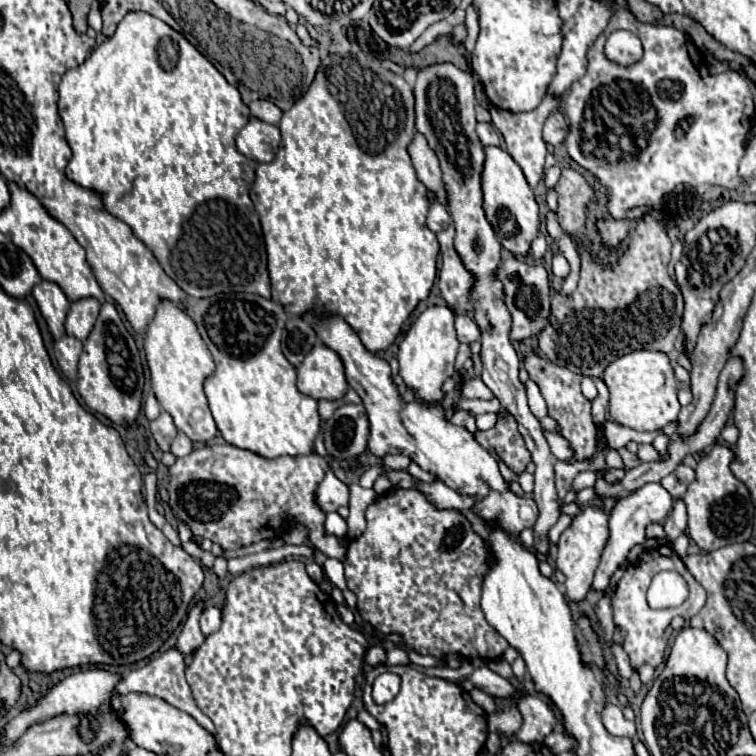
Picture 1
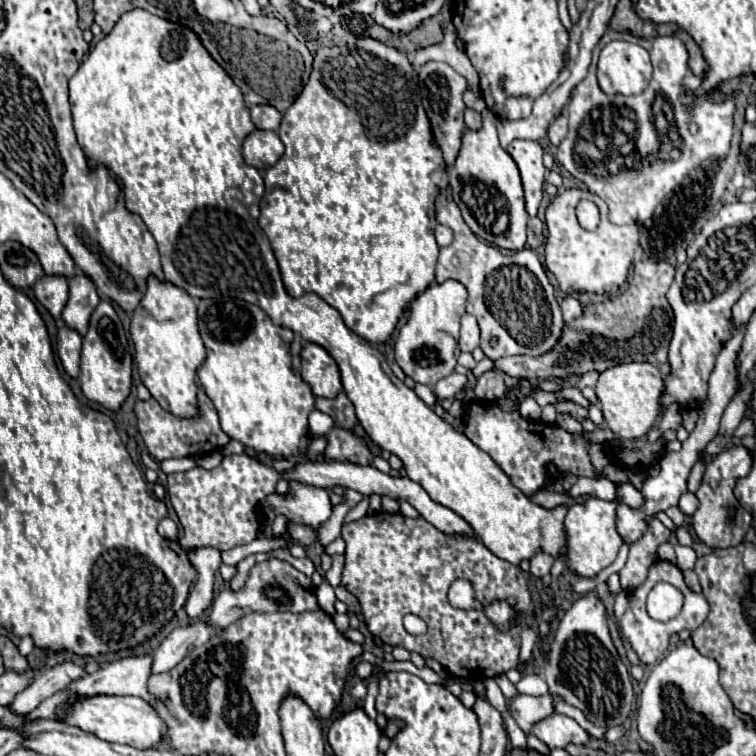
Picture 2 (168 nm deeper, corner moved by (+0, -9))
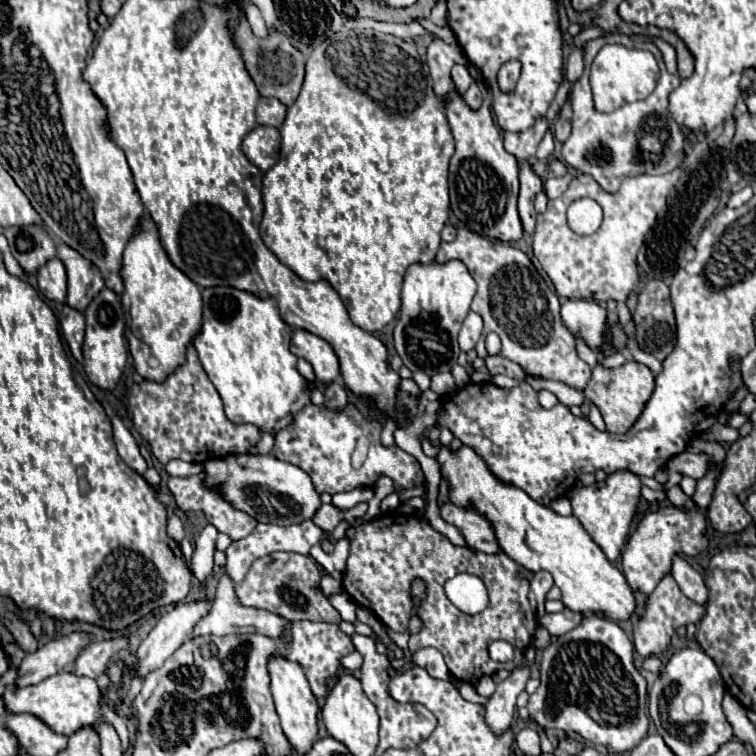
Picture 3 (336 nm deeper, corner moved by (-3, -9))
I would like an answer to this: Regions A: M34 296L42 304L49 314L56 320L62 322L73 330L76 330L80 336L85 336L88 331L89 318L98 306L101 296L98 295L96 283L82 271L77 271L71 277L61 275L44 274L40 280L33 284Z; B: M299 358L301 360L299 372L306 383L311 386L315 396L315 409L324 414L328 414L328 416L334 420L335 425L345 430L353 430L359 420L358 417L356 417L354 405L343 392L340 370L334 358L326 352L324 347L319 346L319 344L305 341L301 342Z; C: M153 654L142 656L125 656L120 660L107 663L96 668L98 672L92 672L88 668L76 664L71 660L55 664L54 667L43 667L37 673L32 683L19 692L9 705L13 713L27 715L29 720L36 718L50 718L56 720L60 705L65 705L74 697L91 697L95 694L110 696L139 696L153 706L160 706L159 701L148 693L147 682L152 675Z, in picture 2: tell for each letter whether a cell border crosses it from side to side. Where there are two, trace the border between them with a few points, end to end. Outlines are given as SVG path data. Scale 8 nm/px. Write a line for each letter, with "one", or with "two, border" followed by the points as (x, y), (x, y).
A: two, border (67, 277), (68, 292), (65, 304), (61, 309), (61, 319)
B: two, border (342, 391), (333, 397), (315, 397)
C: two, border (89, 671), (81, 677), (74, 679), (64, 689), (60, 689), (46, 697), (26, 714)

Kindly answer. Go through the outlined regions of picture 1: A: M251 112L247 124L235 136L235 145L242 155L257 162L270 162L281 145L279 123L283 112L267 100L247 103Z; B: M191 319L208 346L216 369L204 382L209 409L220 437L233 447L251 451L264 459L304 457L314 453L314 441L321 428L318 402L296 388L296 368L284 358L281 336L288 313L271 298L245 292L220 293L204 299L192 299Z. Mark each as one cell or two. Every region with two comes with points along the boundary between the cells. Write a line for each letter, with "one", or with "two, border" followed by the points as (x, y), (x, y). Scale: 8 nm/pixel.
A: two, border (251, 116), (256, 116), (261, 120), (278, 126)
B: one

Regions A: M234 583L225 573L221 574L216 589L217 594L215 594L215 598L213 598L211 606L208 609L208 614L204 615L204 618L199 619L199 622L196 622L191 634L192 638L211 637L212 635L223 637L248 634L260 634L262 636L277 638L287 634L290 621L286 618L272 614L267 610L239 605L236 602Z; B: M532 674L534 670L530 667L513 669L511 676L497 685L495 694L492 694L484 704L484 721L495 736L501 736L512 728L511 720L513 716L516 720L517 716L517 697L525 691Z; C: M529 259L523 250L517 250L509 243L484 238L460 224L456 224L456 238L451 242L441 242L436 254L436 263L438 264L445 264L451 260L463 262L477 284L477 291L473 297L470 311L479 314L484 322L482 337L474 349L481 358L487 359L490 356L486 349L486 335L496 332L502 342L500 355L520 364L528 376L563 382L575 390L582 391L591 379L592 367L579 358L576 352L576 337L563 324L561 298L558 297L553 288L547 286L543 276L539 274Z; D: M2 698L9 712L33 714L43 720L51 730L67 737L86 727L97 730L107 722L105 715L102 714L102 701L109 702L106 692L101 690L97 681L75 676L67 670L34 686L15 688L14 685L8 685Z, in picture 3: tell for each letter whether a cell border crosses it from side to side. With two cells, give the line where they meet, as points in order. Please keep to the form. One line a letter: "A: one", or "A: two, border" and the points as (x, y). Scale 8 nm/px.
A: one
B: one
C: one
D: one

